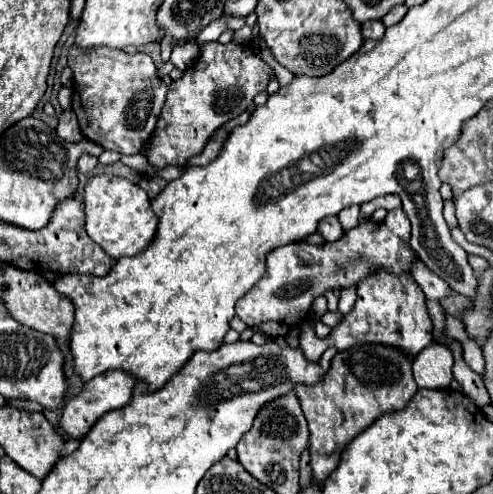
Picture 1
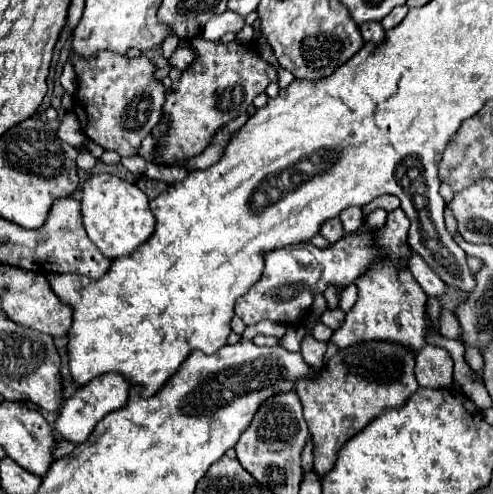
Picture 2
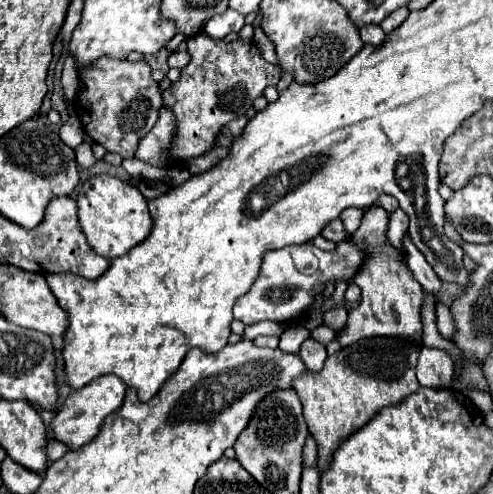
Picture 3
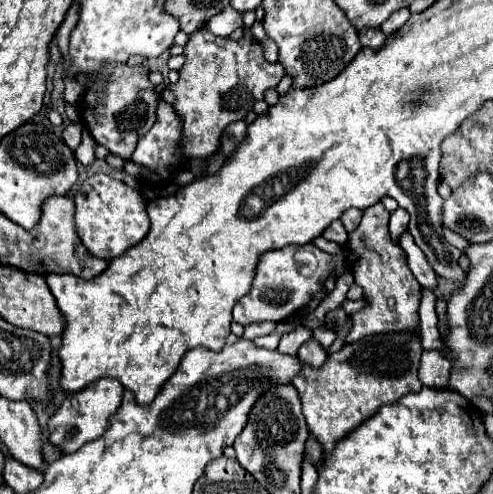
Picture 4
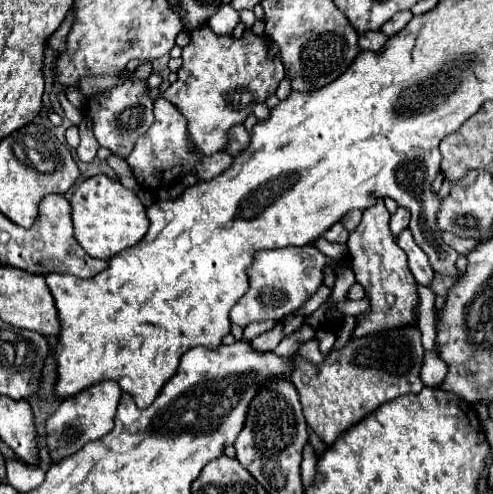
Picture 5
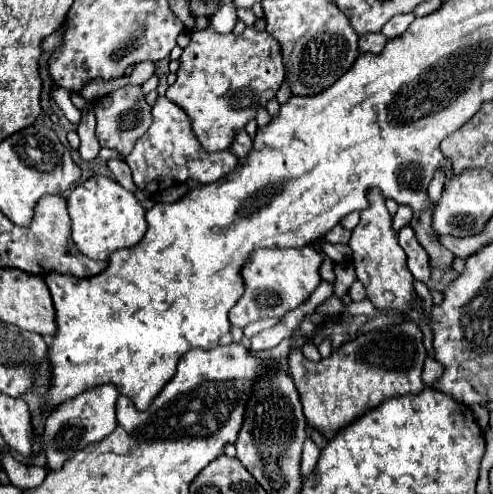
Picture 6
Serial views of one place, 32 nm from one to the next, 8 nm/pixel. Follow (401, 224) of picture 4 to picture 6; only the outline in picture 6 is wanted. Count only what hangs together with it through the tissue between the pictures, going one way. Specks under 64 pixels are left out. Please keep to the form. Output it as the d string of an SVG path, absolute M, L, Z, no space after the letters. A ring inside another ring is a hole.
M400 206L398 212L396 212L394 218L392 218L392 226L396 228L396 232L400 232L400 228L404 228L404 226L410 222L410 218L412 218L412 212L408 212L408 208Z

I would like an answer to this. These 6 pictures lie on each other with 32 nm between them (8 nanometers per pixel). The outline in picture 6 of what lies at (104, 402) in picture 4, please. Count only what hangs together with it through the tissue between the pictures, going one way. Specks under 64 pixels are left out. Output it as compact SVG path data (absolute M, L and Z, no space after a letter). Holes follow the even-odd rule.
M100 384L100 386L94 386L86 392L82 392L80 396L76 396L72 400L66 400L64 404L60 404L60 408L56 408L48 416L44 436L42 436L44 450L48 456L48 468L60 468L60 464L64 464L64 460L68 460L76 450L86 448L88 444L92 444L96 440L102 440L116 428L118 396L120 396L120 392L116 386Z

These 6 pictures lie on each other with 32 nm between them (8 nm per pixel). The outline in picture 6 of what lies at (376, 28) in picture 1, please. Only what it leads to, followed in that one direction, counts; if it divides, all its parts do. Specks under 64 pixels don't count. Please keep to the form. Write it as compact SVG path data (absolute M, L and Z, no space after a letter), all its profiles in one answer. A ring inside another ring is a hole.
M380 32L364 34L364 36L360 36L360 40L358 40L358 48L360 48L360 52L380 54L382 48L384 48L384 44L386 44L386 40L388 40L388 38L386 38L384 34L380 34Z

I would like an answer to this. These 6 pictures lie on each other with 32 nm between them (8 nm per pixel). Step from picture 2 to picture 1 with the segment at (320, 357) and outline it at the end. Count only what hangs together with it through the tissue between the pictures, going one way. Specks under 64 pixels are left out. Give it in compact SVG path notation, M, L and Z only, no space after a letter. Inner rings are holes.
M382 272L382 274L370 276L370 280L364 280L358 284L356 292L358 292L358 300L352 312L348 312L340 320L340 324L332 328L332 332L326 338L318 338L314 334L312 320L304 320L300 324L298 342L308 360L316 362L322 356L322 352L330 346L334 346L340 352L356 344L386 344L386 346L394 346L402 350L408 358L414 358L422 348L434 342L432 320L426 310L426 298L410 274L388 276L386 272Z

